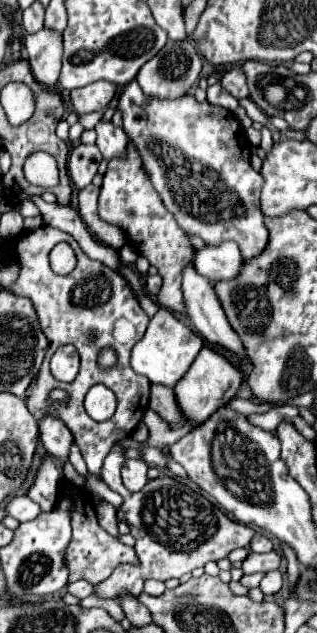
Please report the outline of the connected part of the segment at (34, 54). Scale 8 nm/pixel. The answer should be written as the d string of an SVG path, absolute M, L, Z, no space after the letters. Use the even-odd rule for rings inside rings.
M43 28L37 34L25 36L23 44L37 82L47 88L53 88L61 72L63 36L59 32L53 32L51 28Z

